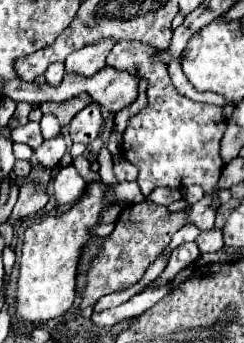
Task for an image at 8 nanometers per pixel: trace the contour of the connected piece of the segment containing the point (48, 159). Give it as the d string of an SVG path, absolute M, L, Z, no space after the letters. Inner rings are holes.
M60 135L58 139L44 141L44 143L34 151L38 163L42 163L42 165L48 167L48 169L54 169L54 167L62 161L64 153L66 153L66 141L64 141L62 135Z

